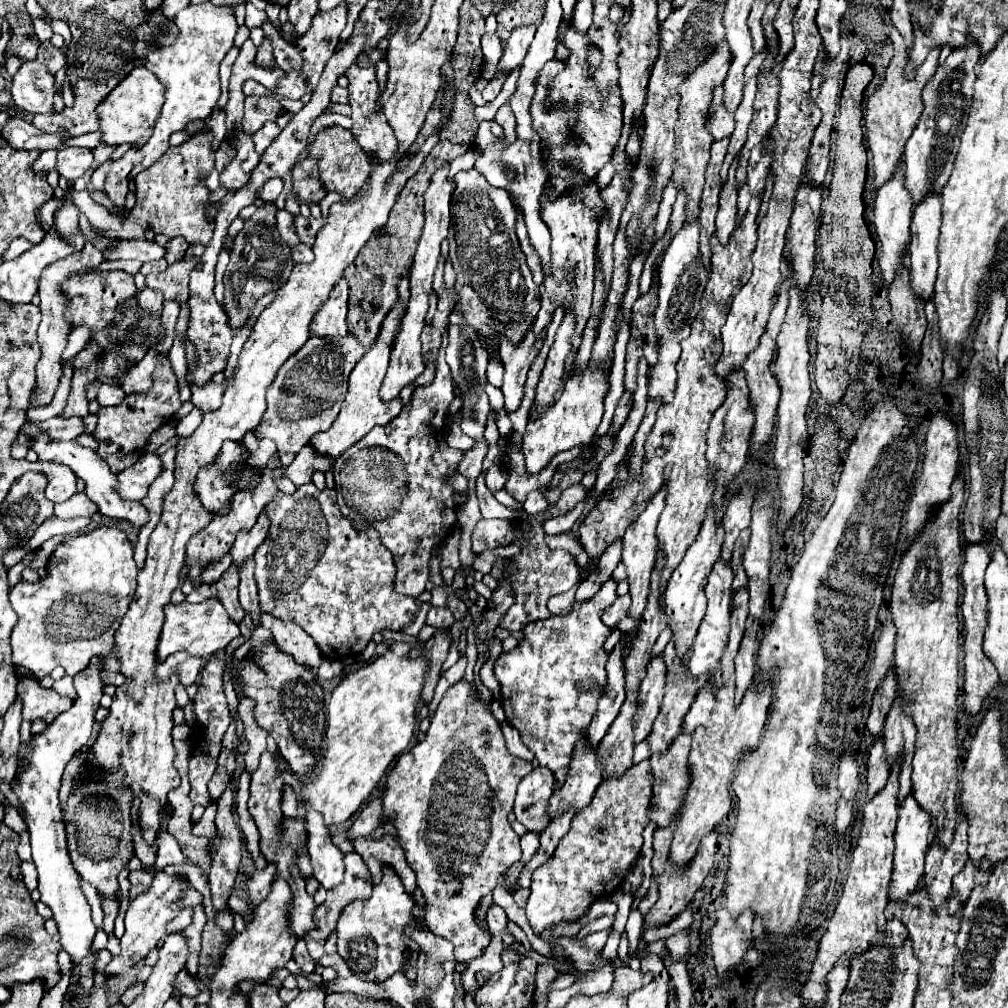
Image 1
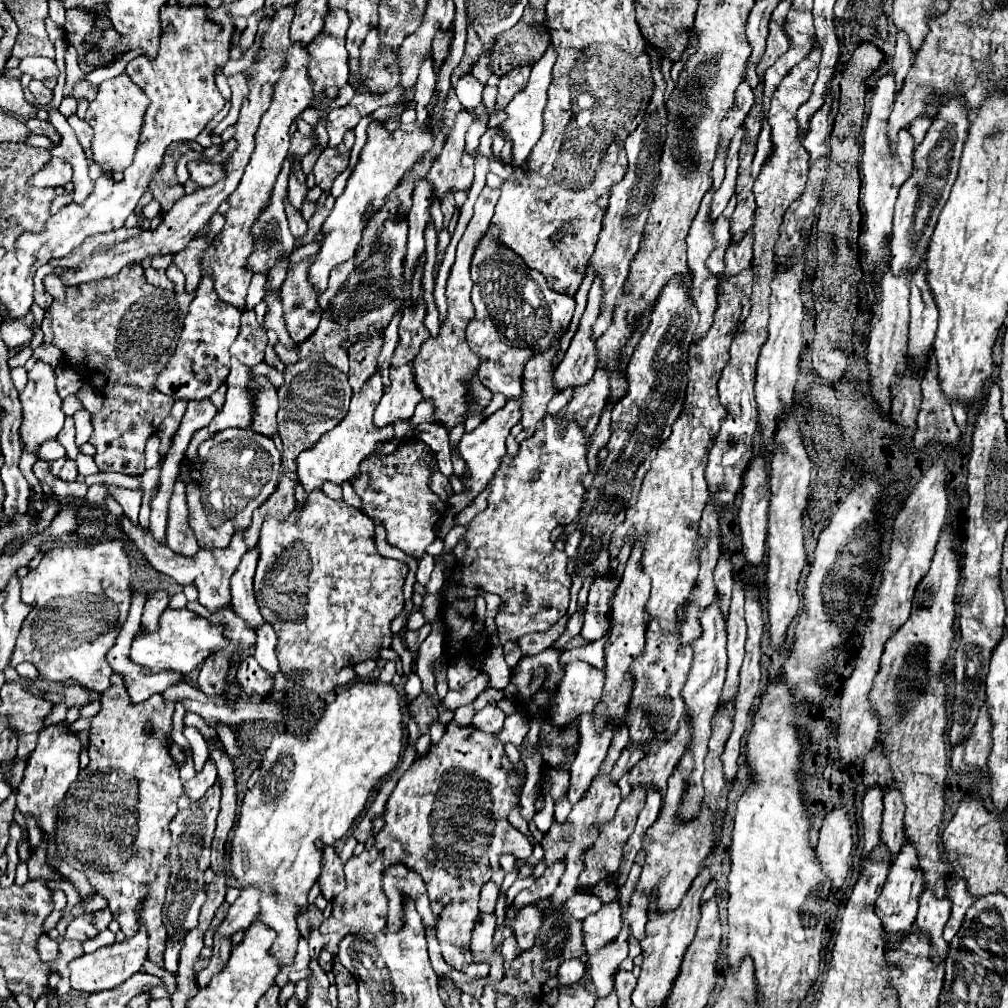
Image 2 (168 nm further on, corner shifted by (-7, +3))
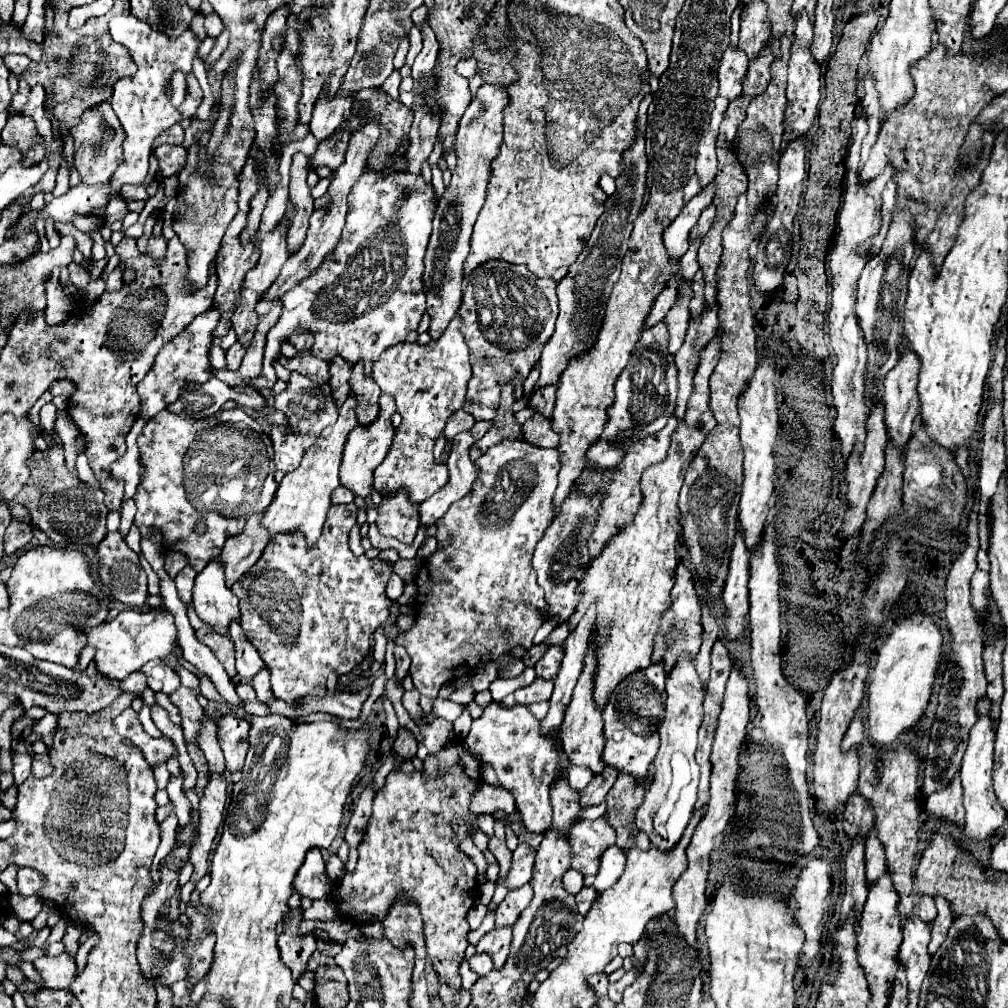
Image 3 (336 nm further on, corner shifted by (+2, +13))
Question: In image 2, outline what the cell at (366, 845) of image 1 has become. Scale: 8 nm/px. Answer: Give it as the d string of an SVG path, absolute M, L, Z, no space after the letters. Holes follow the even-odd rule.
M393 864L383 872L381 878L385 896L389 900L389 916L387 916L387 928L389 930L399 930L403 924L403 910L401 910L401 896L409 896L417 904L417 912L423 918L423 924L435 926L435 916L431 914L429 908L429 898L425 890L423 878L407 868L405 864Z

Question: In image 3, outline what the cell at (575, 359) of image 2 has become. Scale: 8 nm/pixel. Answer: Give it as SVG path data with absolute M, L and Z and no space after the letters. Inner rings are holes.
M550 386L550 388L540 388L538 392L532 394L530 398L530 408L546 418L550 418L550 412L554 408L554 400L556 400L556 386Z

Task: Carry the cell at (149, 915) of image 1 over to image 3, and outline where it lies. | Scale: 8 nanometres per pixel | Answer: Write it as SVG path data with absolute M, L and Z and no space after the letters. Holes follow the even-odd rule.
M62 952L60 956L36 958L32 964L42 978L42 988L60 990L60 988L68 988L74 982L76 960L70 958L66 952Z

